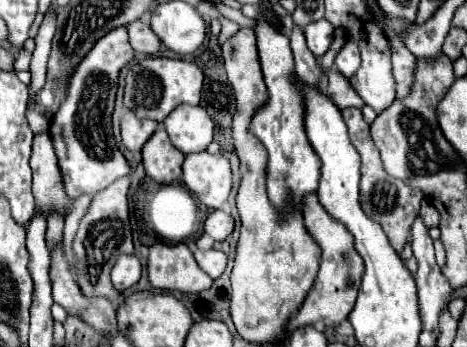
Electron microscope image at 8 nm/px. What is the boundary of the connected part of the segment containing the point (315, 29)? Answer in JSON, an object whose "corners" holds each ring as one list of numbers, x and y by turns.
{"corners":[[323,18,317,20,313,24,307,24,305,28,305,38,307,38,307,46,315,56,323,56,331,42,333,42,333,26]]}

